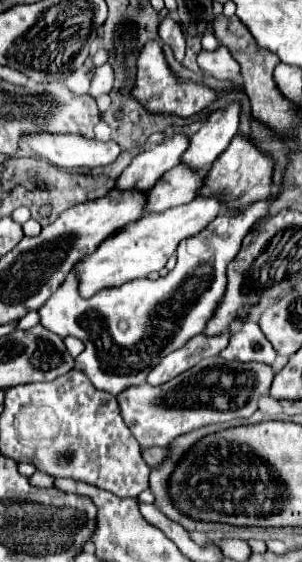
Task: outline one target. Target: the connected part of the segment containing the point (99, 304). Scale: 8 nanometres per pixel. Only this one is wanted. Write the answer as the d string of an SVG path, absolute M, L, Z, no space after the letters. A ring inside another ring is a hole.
M266 201L254 203L244 211L224 209L204 231L180 241L174 273L170 271L156 281L134 279L112 291L100 291L92 299L80 299L76 275L72 273L38 309L40 323L62 339L68 335L82 339L86 349L76 357L74 369L82 371L98 389L118 395L124 387L146 381L148 371L162 357L182 347L192 335L204 331L226 293L228 263L240 251L240 243L250 227L266 213ZM108 337L120 351L108 351Z

